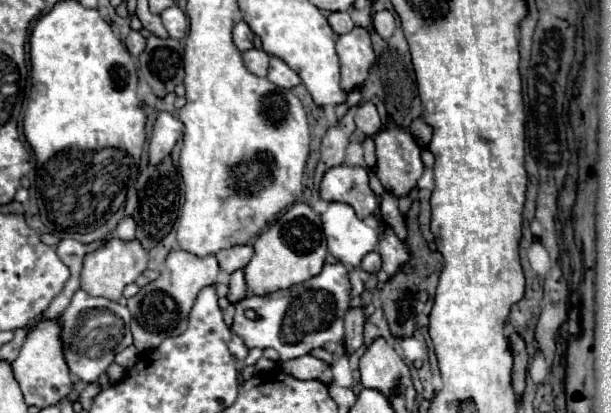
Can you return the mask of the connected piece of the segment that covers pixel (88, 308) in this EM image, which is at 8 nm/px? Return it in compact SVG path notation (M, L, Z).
M78 290L70 306L62 312L62 338L64 354L70 366L70 372L82 382L96 382L100 374L114 362L114 356L132 344L130 334L130 312L126 306L112 302L108 298L94 298L84 290Z

